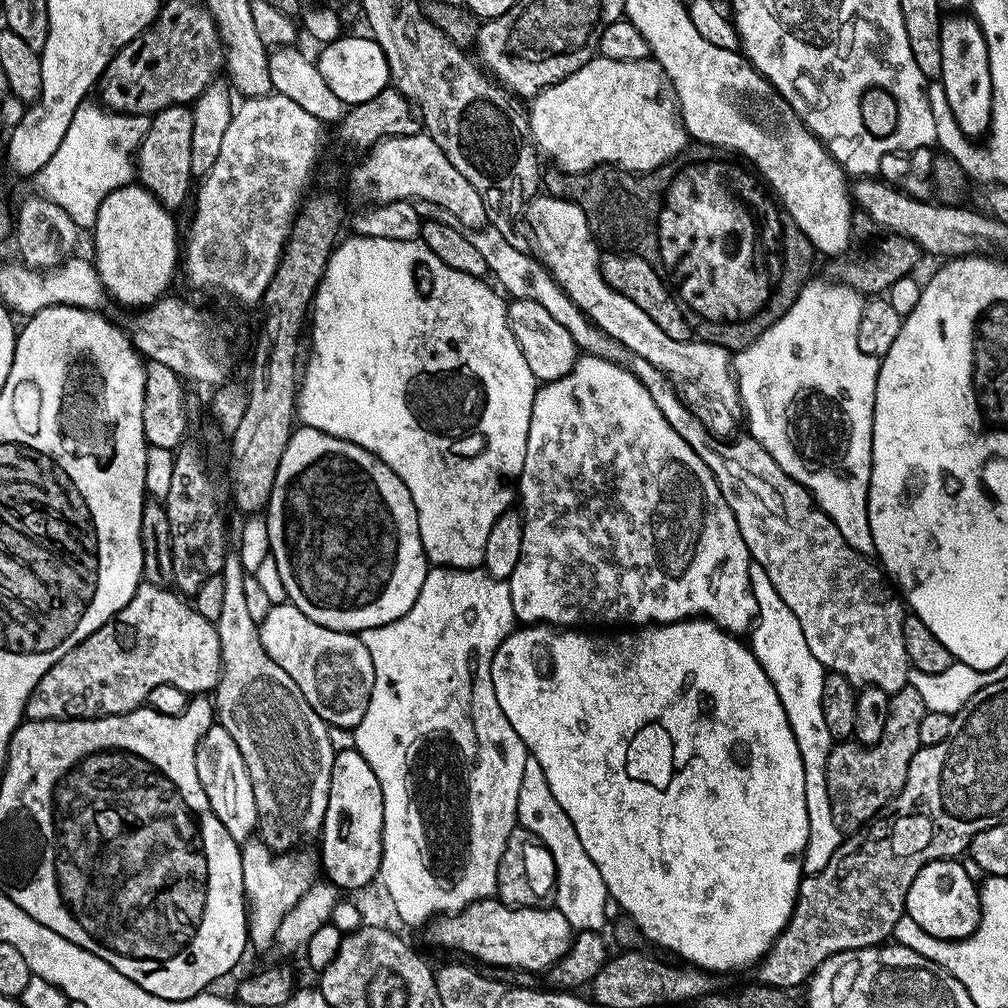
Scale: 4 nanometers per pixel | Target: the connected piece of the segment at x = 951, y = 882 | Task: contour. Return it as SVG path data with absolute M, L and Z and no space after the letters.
M956 858L935 860L922 870L918 870L918 878L910 882L910 890L906 894L904 911L926 934L939 940L967 940L974 934L980 924L980 898L978 884L960 865Z

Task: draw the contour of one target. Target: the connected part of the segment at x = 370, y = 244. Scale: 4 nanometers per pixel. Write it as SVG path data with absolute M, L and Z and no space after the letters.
M355 234L349 235L349 237L349 240L341 239L336 247L332 249L332 256L328 260L324 277L316 291L316 299L312 302L310 309L312 353L308 356L308 365L305 368L303 365L302 368L302 383L299 385L296 397L296 416L303 427L322 430L334 438L342 438L346 442L354 442L358 446L362 446L366 451L373 452L383 464L390 466L390 470L394 470L394 474L398 474L398 478L402 478L406 490L410 490L410 498L416 507L418 534L422 538L424 554L428 558L429 565L442 568L479 568L484 563L484 547L486 546L486 538L490 538L490 529L494 526L494 522L498 522L501 514L509 511L514 504L514 485L519 481L522 474L522 462L526 462L526 434L530 434L530 410L534 406L534 398L536 397L538 387L537 378L534 374L530 374L530 365L526 363L526 358L522 354L522 346L518 346L518 342L510 330L508 304L505 297L487 279L471 276L470 274L462 274L462 270L454 270L450 266L446 266L446 262L442 262L442 258L438 258L438 254L434 254L434 250L427 248L424 241L419 238L398 242L394 238L366 238L365 236L357 236Z

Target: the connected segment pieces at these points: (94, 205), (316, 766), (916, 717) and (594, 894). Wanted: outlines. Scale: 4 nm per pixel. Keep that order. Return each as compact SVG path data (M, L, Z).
M85 102L78 106L74 118L68 127L68 135L54 150L54 158L46 162L41 172L36 173L34 183L37 184L39 195L54 201L77 226L77 229L95 229L98 210L102 202L114 190L118 190L123 184L131 184L134 180L134 161L136 153L140 150L140 143L148 129L149 117L125 116L122 112L109 112L107 108L96 102Z
M228 550L224 554L224 590L222 593L222 614L214 621L222 666L220 681L214 689L214 712L218 722L238 742L242 750L242 762L250 774L250 786L254 786L254 802L258 821L258 836L264 845L277 854L293 851L307 836L315 837L323 829L326 806L330 798L330 778L332 777L332 758L334 747L328 737L329 725L325 724L318 714L302 698L302 690L294 686L290 674L266 654L262 646L260 626L250 614L246 603L245 571L240 561L239 551Z
M909 682L890 696L890 718L886 718L886 730L876 744L840 742L832 747L826 758L826 790L830 790L834 826L841 834L859 832L900 793L910 762L922 747L918 730L927 712L922 694Z
M528 757L526 770L522 770L522 786L518 790L518 810L516 819L519 827L533 832L544 844L554 858L556 878L554 881L554 907L570 922L574 930L600 932L606 921L606 882L602 882L602 874L598 866L594 866L594 858L586 854L582 842L578 839L578 830L574 830L574 822L566 818L566 810L558 806L554 794L550 794L550 782L546 782L546 774L542 766L538 766L538 758Z

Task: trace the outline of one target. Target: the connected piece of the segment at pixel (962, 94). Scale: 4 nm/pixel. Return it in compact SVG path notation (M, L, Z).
M952 14L940 26L942 70L939 79L944 85L946 102L962 130L969 138L980 138L992 127L992 79L986 38L980 24L971 15Z

